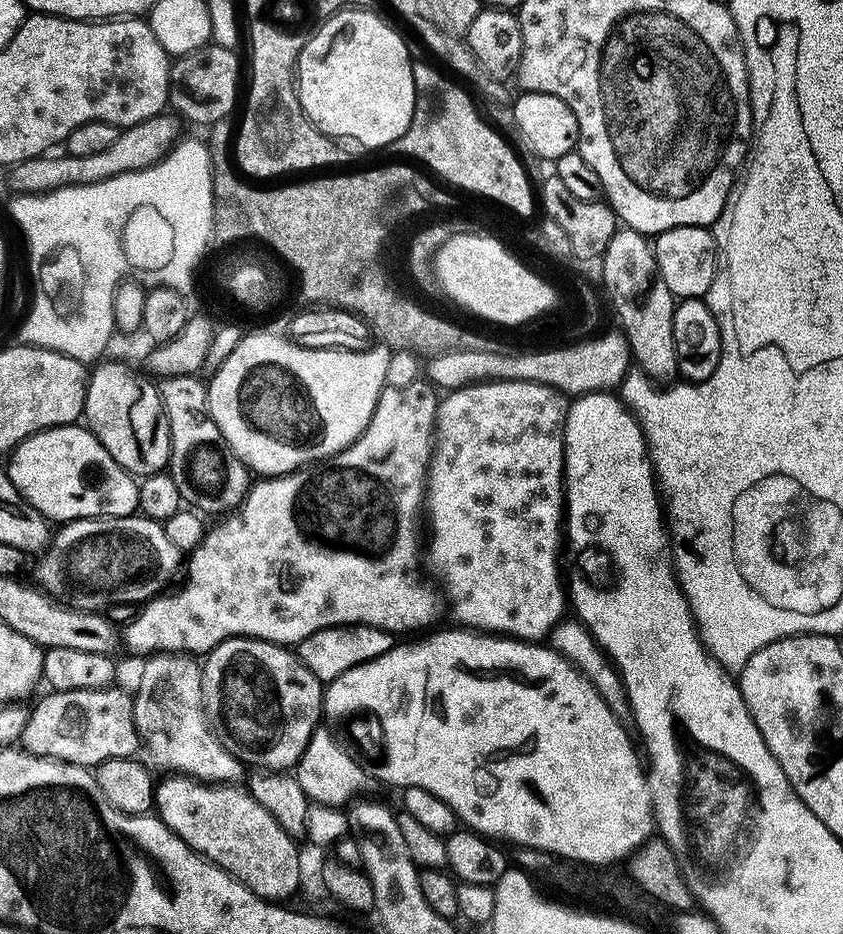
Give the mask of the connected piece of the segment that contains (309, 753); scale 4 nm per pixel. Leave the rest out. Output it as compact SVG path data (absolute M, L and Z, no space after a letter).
M324 726L316 729L299 764L294 769L294 775L298 778L298 782L302 782L302 790L306 790L308 799L313 805L321 808L347 809L353 801L365 795L363 792L374 788L374 781L364 765L355 760Z

